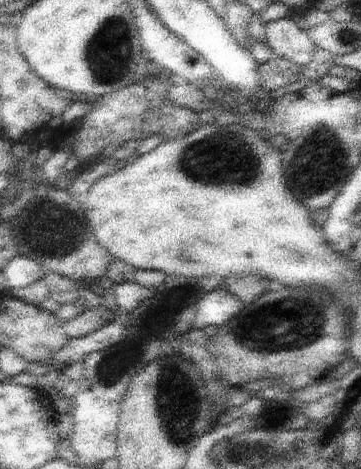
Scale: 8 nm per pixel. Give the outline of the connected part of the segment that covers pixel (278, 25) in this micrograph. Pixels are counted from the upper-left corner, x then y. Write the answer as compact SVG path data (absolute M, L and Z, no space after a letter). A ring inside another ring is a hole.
M293 16L267 22L265 40L276 56L296 62L303 68L313 60L317 49L309 32L299 28Z

